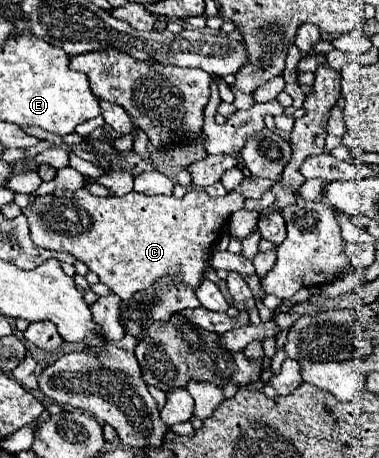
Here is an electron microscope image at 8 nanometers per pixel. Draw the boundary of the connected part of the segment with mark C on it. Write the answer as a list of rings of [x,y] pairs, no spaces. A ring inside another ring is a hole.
[[[86,188],[76,192],[56,190],[36,198],[22,214],[30,224],[30,238],[46,250],[62,250],[84,262],[102,284],[122,300],[170,276],[176,286],[198,290],[206,266],[206,254],[224,234],[228,218],[244,208],[238,192],[212,198],[204,190],[188,190],[182,198],[146,196],[128,192],[124,196],[94,196]]]

